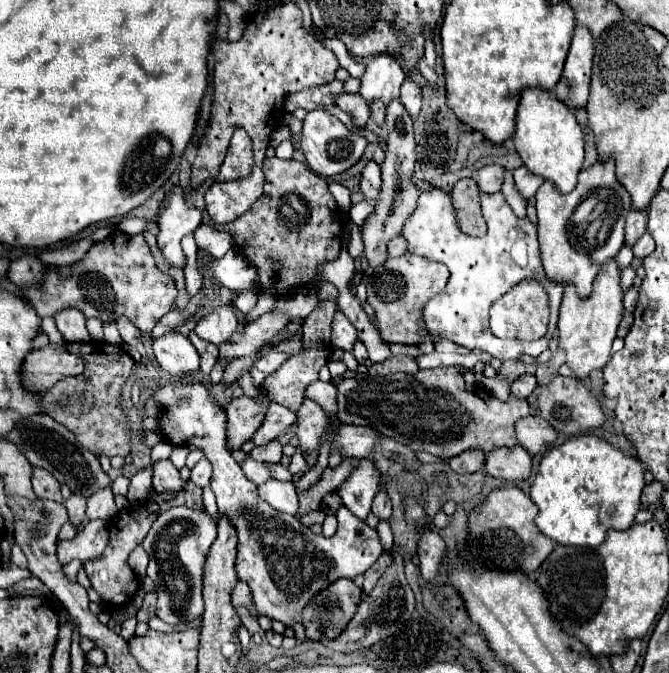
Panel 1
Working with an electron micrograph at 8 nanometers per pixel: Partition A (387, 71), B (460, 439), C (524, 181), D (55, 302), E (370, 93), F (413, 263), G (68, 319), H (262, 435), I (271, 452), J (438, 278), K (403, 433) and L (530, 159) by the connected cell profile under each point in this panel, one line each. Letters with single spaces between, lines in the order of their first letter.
A E
B K
C
D
F J
G
H
I
L

